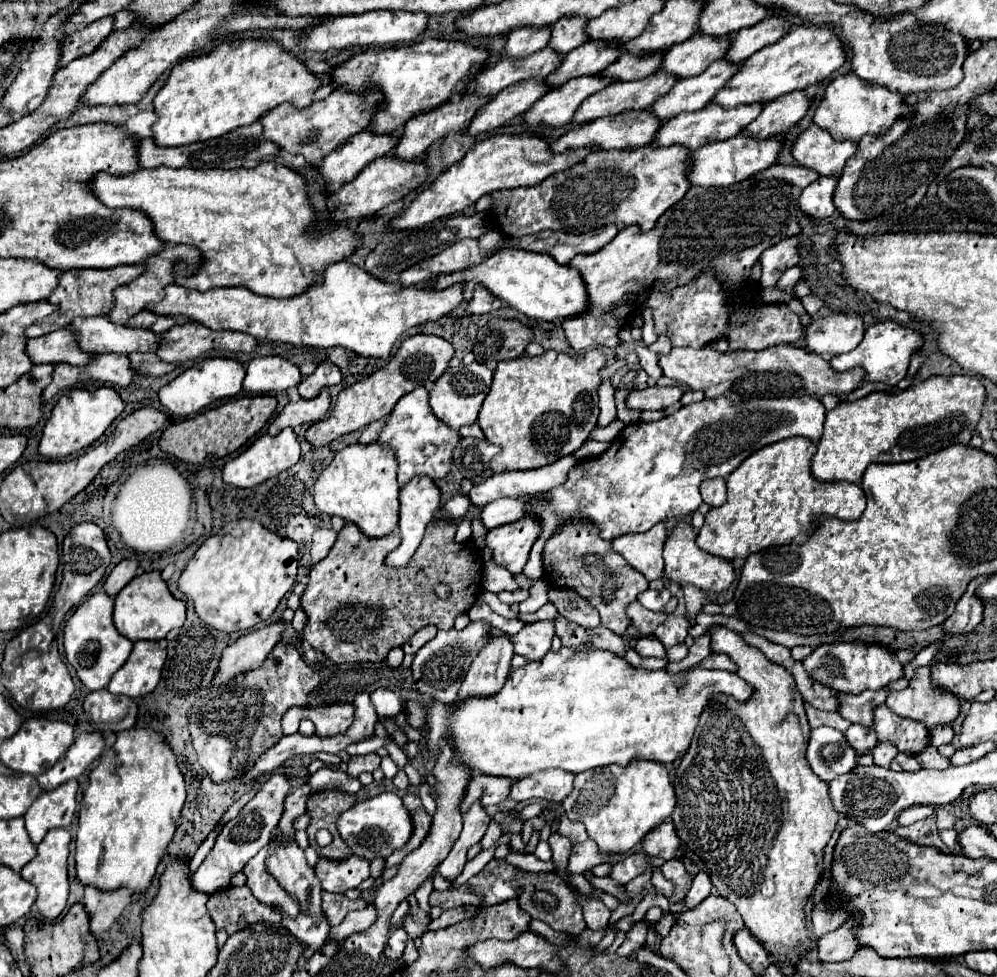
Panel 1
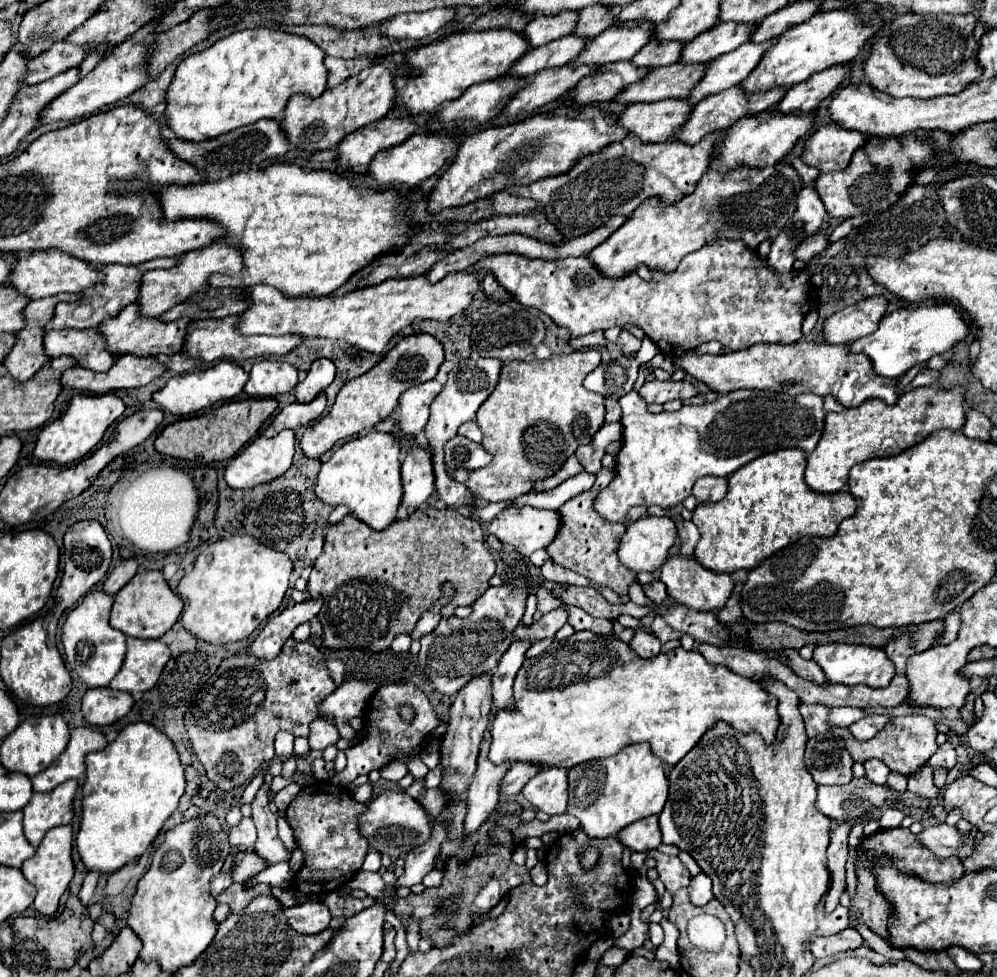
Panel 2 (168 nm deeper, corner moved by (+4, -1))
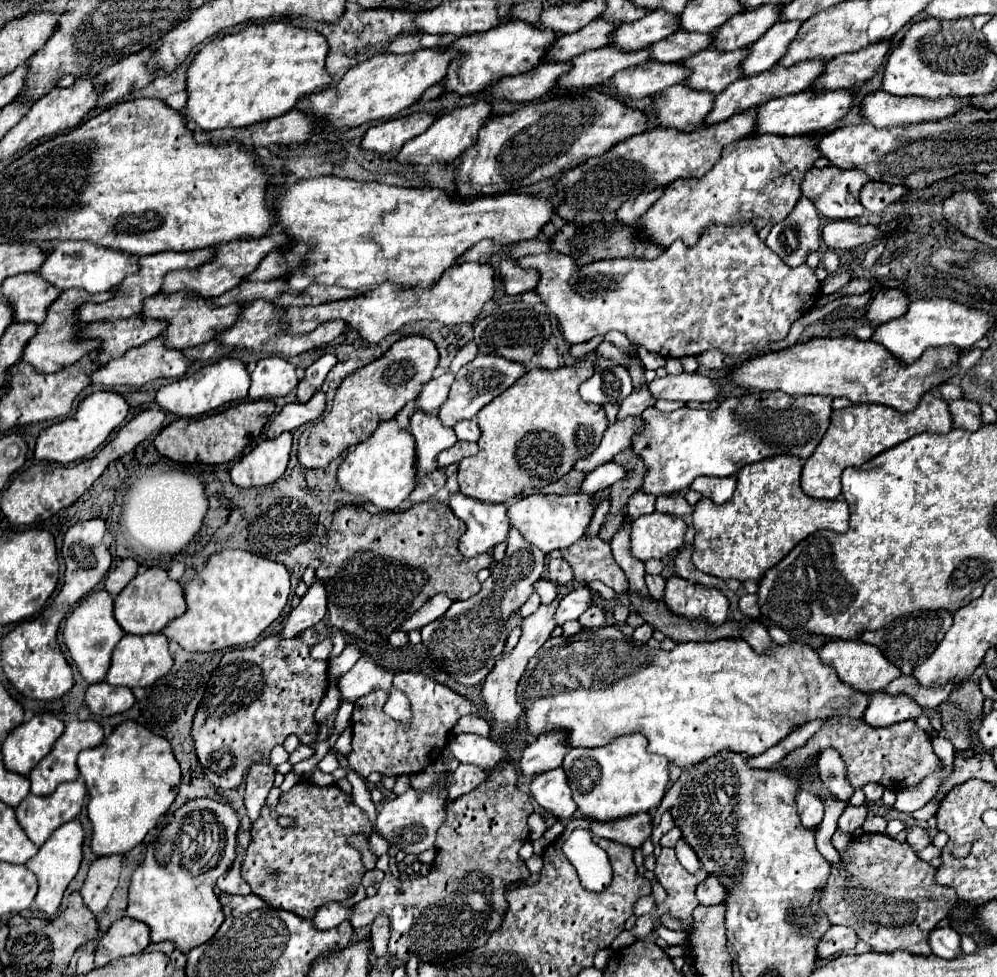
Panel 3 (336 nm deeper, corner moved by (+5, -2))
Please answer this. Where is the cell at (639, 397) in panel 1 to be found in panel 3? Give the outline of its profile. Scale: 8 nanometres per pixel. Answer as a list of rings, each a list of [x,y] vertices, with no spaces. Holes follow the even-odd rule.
[[[680,373],[666,375],[664,379],[654,379],[650,383],[650,391],[656,399],[670,401],[714,401],[722,387],[716,385],[710,377],[698,373]]]

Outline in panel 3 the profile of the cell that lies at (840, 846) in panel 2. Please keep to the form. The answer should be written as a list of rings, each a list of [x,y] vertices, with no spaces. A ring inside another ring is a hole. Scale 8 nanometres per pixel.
[[[860,805],[860,807],[846,807],[846,811],[842,813],[842,817],[838,819],[838,829],[852,833],[854,829],[858,829],[868,817],[868,807]]]

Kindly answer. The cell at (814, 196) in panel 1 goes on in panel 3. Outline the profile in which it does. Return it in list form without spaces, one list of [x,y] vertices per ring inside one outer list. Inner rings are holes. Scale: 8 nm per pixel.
[[[800,197],[788,219],[772,227],[766,245],[788,267],[806,263],[806,257],[820,249],[820,217],[814,203]]]

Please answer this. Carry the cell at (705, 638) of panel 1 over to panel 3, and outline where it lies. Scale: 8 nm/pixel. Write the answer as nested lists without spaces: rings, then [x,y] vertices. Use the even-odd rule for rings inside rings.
[[[744,595],[744,597],[740,597],[738,605],[740,605],[740,611],[746,617],[752,617],[752,619],[760,617],[760,607],[756,605],[756,595]]]

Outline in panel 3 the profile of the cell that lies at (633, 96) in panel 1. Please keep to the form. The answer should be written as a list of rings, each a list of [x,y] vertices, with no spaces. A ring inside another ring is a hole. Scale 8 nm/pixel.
[[[748,47],[736,51],[718,51],[718,49],[704,49],[690,59],[684,59],[684,65],[692,69],[692,75],[686,79],[686,85],[698,91],[720,93],[730,83],[742,79],[740,75],[740,59],[744,59],[744,51]]]

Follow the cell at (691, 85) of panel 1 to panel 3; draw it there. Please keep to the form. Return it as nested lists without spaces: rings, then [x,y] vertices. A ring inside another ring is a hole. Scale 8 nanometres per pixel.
[[[776,23],[762,39],[750,45],[750,55],[742,61],[744,75],[754,75],[774,67],[788,51],[788,43],[798,35],[802,23]]]

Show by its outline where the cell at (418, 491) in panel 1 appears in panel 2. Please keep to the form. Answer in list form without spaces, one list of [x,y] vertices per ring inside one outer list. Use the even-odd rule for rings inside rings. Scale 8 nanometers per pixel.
[[[415,446],[413,450],[407,452],[401,468],[401,480],[403,480],[401,504],[411,510],[417,510],[421,504],[425,504],[427,498],[435,492],[431,454],[425,448]]]

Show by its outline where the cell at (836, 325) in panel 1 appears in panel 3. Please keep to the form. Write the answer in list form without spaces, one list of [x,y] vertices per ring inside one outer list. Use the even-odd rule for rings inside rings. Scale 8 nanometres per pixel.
[[[880,289],[876,293],[876,297],[870,301],[870,309],[866,313],[866,321],[870,325],[882,325],[888,323],[900,315],[904,315],[904,311],[908,311],[908,293],[902,289]]]

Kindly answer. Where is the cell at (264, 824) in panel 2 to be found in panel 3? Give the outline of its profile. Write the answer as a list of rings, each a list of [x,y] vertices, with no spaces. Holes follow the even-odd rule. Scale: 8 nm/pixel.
[[[256,763],[248,769],[244,779],[244,785],[246,785],[244,803],[248,809],[250,821],[256,821],[260,809],[264,807],[266,797],[274,787],[274,775],[276,775],[276,769],[270,763]]]

